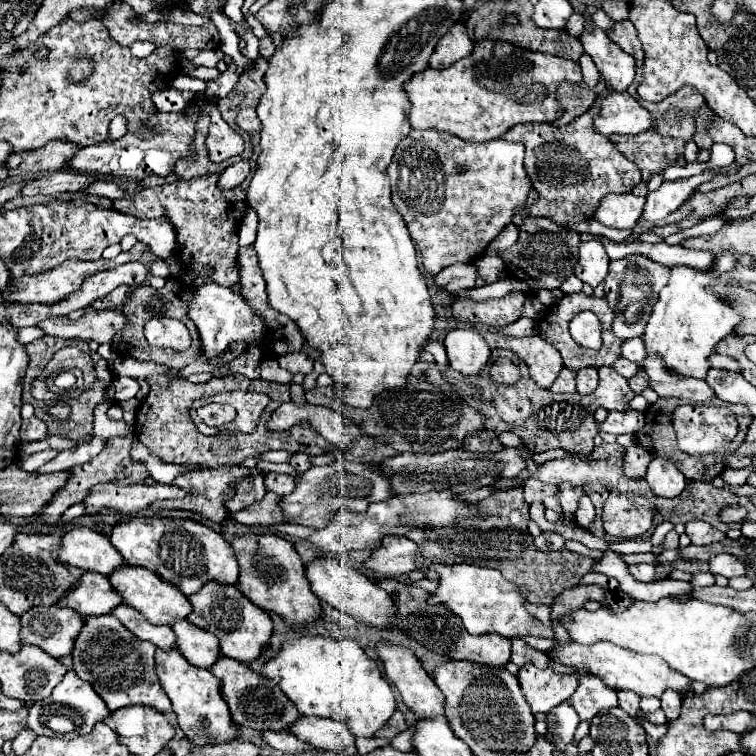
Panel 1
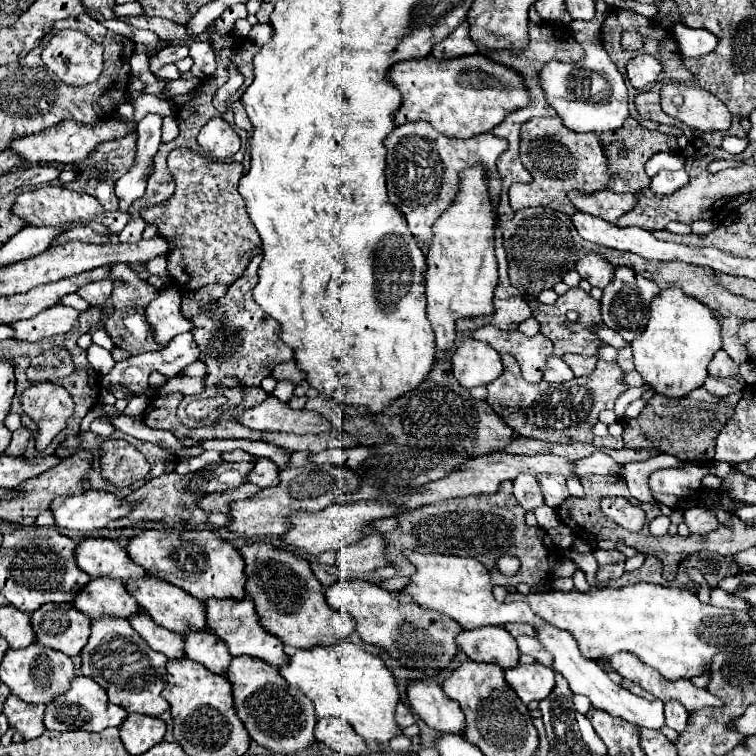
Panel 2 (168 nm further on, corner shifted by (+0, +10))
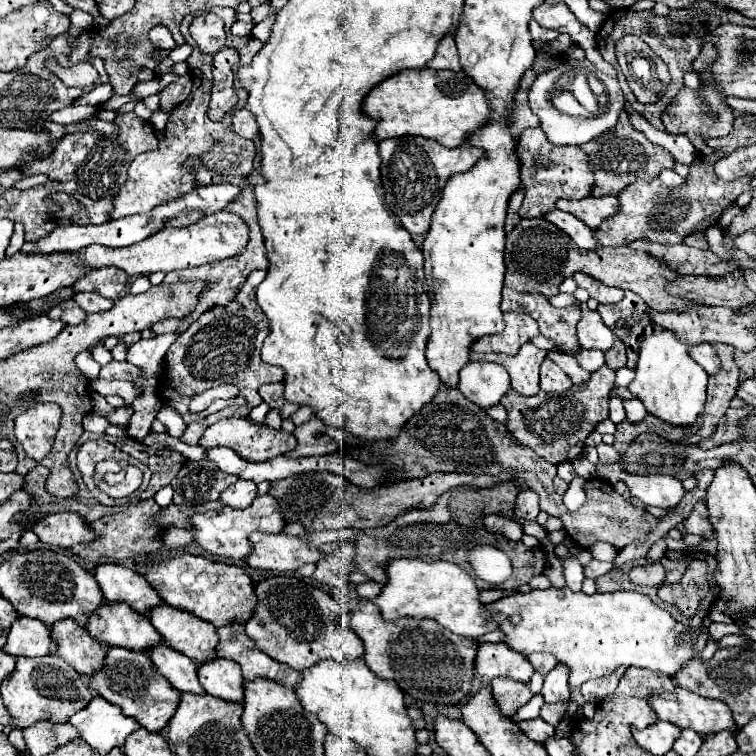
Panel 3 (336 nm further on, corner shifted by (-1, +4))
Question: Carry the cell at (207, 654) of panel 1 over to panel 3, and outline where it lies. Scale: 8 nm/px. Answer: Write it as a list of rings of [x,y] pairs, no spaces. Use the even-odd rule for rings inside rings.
[[[214,659],[212,663],[202,663],[198,667],[198,679],[208,695],[214,695],[230,703],[244,701],[244,677],[240,675],[238,663],[226,659]]]

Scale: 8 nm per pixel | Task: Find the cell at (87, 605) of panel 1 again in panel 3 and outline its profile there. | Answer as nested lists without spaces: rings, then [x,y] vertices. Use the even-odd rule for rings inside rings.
[[[126,603],[108,605],[108,611],[94,615],[92,623],[88,623],[88,633],[102,645],[124,647],[140,653],[162,643],[162,637],[152,627],[150,619],[146,615],[136,615]]]

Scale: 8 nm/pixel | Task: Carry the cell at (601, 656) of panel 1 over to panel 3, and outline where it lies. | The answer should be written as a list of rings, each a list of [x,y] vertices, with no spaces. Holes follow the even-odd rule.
[[[676,689],[674,693],[652,693],[648,701],[650,701],[652,709],[658,713],[658,717],[662,721],[674,723],[680,729],[692,729],[702,737],[714,735],[714,733],[720,733],[720,731],[732,731],[732,733],[738,731],[738,727],[736,727],[736,723],[732,719],[732,713],[728,711],[728,707],[724,703],[694,695],[692,691]]]

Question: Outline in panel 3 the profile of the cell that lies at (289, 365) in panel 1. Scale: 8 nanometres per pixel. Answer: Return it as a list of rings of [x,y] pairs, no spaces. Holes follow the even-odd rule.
[[[270,383],[270,385],[264,385],[260,387],[260,397],[264,403],[270,405],[270,409],[278,409],[280,411],[280,417],[282,419],[288,419],[298,407],[288,403],[284,399],[284,383]]]

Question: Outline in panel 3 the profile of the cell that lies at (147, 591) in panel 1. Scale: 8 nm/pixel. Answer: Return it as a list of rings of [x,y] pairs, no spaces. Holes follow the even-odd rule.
[[[164,605],[152,611],[150,621],[168,647],[190,657],[198,665],[218,657],[216,627],[204,623],[202,619],[196,619],[194,615],[178,611],[170,605]]]

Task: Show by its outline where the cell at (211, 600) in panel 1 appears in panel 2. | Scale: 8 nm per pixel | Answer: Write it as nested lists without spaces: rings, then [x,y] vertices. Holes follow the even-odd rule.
[[[207,599],[205,601],[207,611],[207,627],[227,643],[231,655],[251,655],[259,657],[271,665],[283,667],[287,663],[287,655],[283,651],[283,643],[275,635],[271,635],[261,623],[259,615],[255,611],[255,603],[251,599]]]

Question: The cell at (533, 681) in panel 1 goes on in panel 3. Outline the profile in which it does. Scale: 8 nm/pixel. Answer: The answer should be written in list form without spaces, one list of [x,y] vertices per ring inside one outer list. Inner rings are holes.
[[[504,677],[492,679],[490,689],[492,689],[492,697],[504,717],[512,717],[520,707],[524,707],[532,699],[528,685],[516,683],[516,681],[504,679]]]

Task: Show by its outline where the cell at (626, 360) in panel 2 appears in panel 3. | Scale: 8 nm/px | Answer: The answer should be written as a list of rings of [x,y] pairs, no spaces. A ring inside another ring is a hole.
[[[620,339],[614,341],[614,345],[610,347],[608,353],[604,353],[606,357],[606,365],[610,365],[612,369],[620,369],[626,365],[626,349],[624,349],[624,343]]]

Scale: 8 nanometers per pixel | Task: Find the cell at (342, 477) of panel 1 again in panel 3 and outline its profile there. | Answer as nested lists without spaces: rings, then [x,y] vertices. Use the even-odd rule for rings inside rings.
[[[270,495],[256,497],[254,503],[246,509],[222,507],[218,511],[206,511],[190,517],[190,529],[192,529],[194,541],[204,549],[204,553],[212,557],[228,557],[228,559],[244,559],[244,555],[248,555],[248,551],[252,549],[252,545],[248,543],[248,535],[252,531],[280,533],[284,525],[286,523],[282,521],[280,505]]]

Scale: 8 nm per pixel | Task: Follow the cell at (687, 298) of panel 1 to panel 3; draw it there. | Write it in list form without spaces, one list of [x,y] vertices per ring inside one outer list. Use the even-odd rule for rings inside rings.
[[[662,331],[658,335],[650,335],[650,339],[644,339],[636,365],[636,377],[628,385],[628,391],[642,401],[650,415],[670,425],[690,427],[704,411],[706,383],[708,373],[692,357],[688,357],[688,345],[682,345],[670,331]]]

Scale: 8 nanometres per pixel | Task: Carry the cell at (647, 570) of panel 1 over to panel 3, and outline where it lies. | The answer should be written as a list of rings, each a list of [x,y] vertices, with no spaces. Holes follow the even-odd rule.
[[[590,561],[588,565],[584,565],[584,577],[590,577],[590,579],[596,579],[604,573],[608,573],[614,565],[612,563],[604,563],[604,561]]]

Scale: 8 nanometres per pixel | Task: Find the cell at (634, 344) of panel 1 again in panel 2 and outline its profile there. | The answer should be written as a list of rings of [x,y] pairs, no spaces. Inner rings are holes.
[[[605,325],[597,327],[595,333],[599,335],[599,339],[601,339],[603,343],[607,343],[607,345],[611,345],[611,347],[615,347],[615,349],[623,349],[623,347],[627,345],[627,341],[625,341],[617,331],[613,331],[613,329],[605,327]]]

